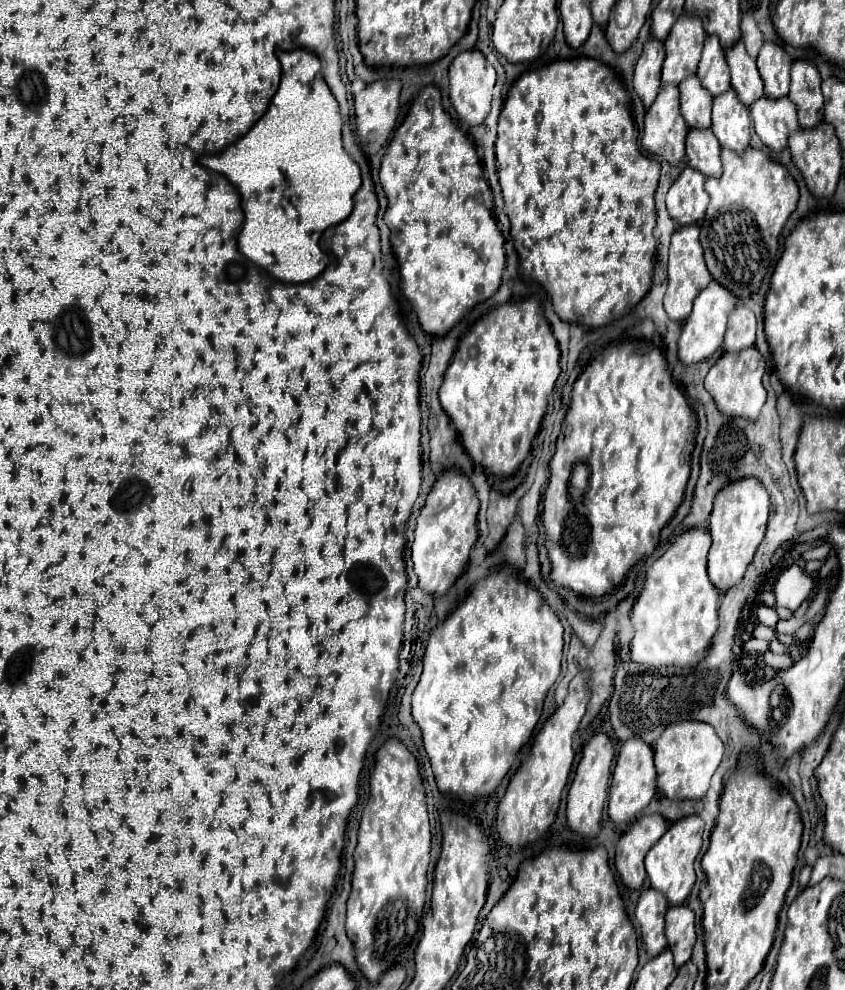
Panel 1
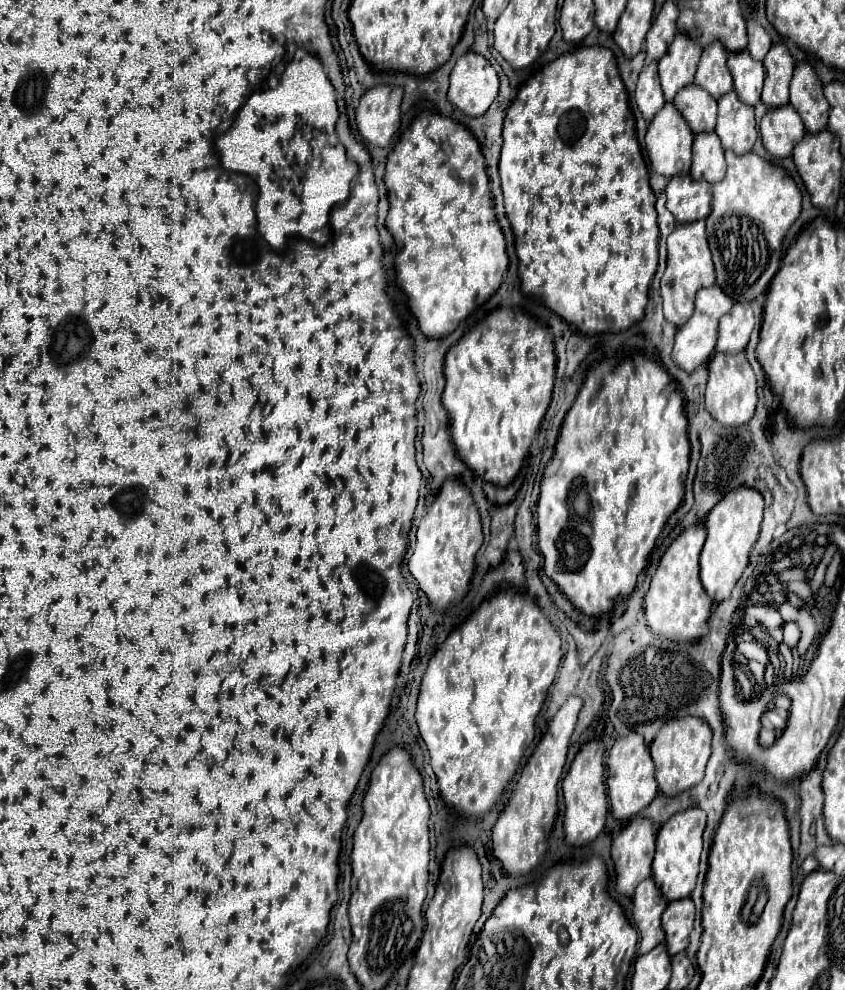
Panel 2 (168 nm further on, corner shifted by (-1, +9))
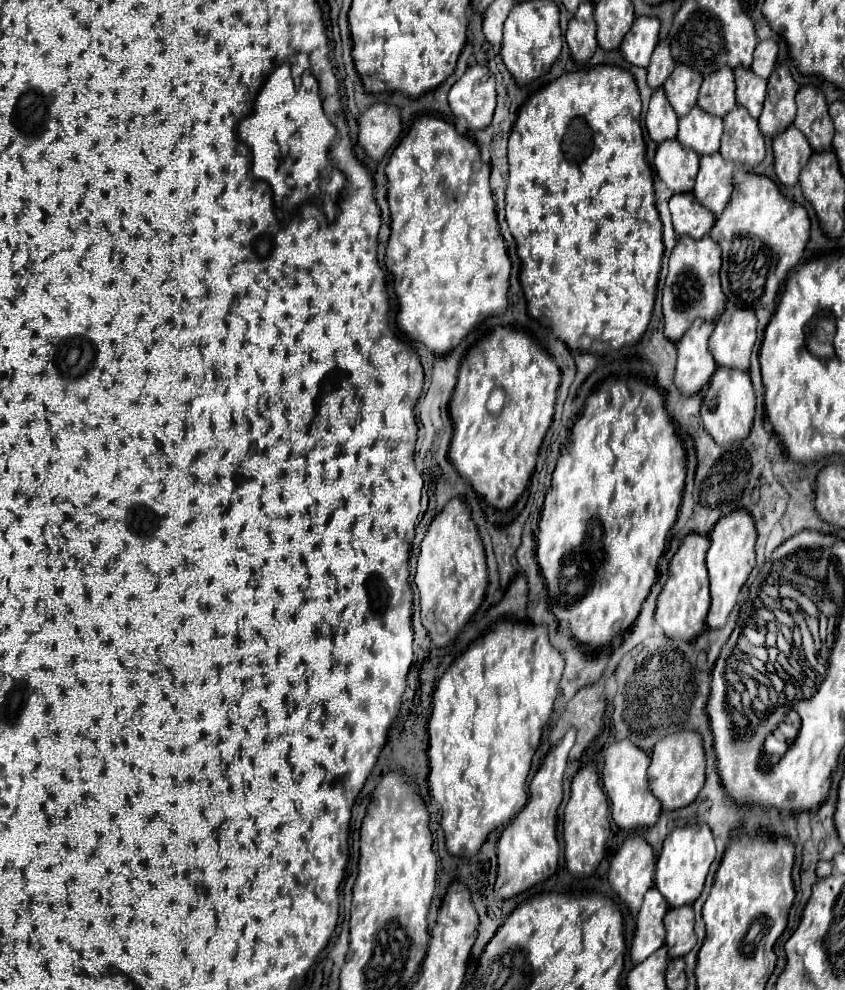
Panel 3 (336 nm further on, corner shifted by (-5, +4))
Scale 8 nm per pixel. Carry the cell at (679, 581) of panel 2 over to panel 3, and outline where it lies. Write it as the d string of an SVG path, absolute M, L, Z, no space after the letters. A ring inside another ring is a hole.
M687 535L677 549L677 553L669 561L669 577L663 585L663 591L657 597L657 609L655 609L655 621L671 639L683 639L693 641L703 633L705 617L709 611L709 579L707 579L707 567L705 567L705 553L709 549L709 537L707 535Z

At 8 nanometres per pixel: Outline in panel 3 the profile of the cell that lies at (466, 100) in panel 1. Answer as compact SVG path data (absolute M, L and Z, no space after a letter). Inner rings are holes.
M471 65L449 91L449 105L455 117L463 117L471 131L483 129L491 121L497 91L495 75L485 65Z

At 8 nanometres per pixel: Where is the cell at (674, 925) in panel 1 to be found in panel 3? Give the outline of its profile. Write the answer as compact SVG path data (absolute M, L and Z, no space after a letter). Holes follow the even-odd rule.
M683 905L677 909L669 909L665 917L665 929L667 929L667 939L665 945L669 949L669 957L685 957L697 943L697 935L693 933L693 907Z

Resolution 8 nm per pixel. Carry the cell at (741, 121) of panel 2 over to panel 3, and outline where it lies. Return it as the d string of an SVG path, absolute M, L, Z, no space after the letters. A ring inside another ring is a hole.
M737 105L723 117L725 131L721 137L721 155L727 161L741 163L745 167L755 167L765 157L763 135L757 127L757 119L753 119L747 109Z

